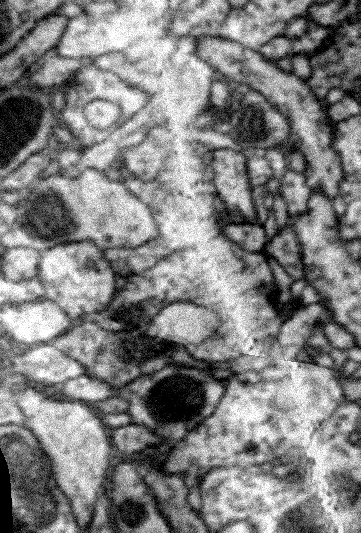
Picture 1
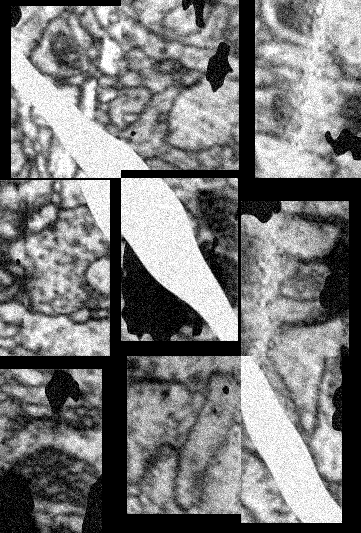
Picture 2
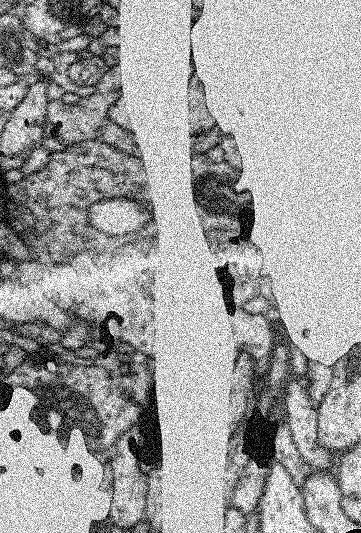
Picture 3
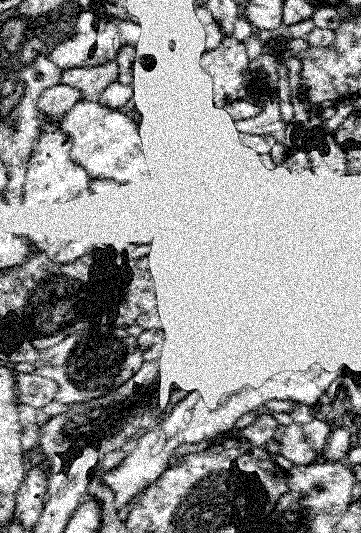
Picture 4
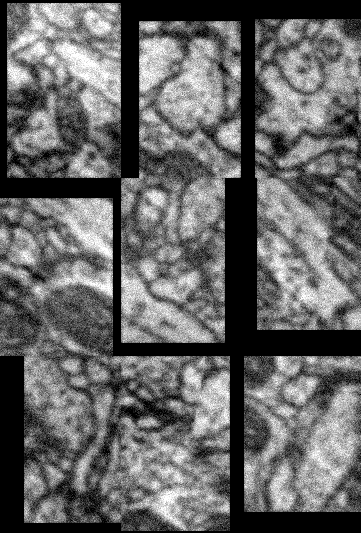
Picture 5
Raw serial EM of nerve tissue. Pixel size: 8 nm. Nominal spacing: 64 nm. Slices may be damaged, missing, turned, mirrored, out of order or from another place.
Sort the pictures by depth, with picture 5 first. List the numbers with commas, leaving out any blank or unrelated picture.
5, 4, 3, 2, 1

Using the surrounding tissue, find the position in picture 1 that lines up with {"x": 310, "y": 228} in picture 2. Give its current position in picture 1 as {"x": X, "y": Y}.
{"x": 34, "y": 311}

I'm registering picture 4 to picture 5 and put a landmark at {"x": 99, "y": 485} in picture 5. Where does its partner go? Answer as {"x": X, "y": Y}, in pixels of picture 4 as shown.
{"x": 284, "y": 133}

